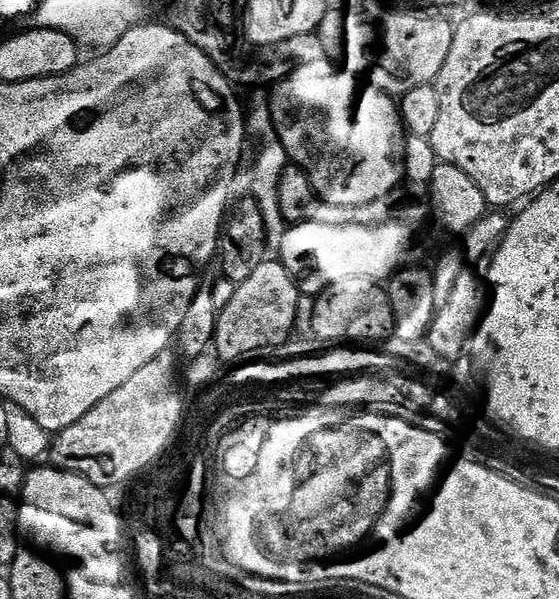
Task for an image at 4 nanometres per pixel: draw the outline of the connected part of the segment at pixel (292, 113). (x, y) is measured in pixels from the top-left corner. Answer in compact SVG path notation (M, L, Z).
M324 58L317 62L309 62L309 66L301 66L292 76L288 76L286 80L274 85L274 87L270 89L271 109L269 109L269 115L275 132L279 136L279 141L285 146L288 161L290 161L292 165L302 168L303 171L306 172L315 193L325 202L329 202L333 206L365 206L369 202L377 202L377 198L385 198L385 194L394 192L396 188L402 185L405 179L407 142L400 105L396 103L396 101L394 104L394 102L391 101L394 99L378 86L362 88L362 86L359 85L359 80L360 77L356 75L356 73L348 72L340 67L338 63Z

